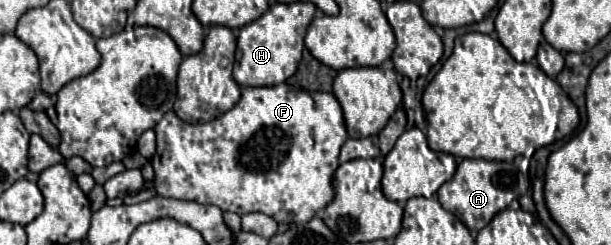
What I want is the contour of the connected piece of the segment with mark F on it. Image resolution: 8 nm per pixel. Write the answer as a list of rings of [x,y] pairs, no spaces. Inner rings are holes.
[[[286,83],[246,87],[232,109],[206,123],[186,123],[174,111],[168,111],[154,131],[158,147],[150,163],[156,171],[154,189],[158,195],[216,205],[238,215],[260,211],[278,223],[308,223],[334,199],[332,177],[338,169],[340,147],[348,139],[342,107],[332,93],[308,93]]]

